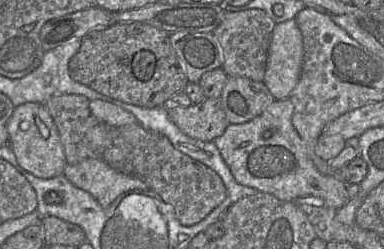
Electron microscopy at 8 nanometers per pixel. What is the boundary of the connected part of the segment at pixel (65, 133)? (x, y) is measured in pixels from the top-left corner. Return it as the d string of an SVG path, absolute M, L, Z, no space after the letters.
M75 94L55 95L43 103L57 128L67 164L74 165L86 159L99 159L123 174L143 180L149 189L158 193L174 208L177 219L184 226L199 223L226 199L227 190L220 176L201 162L176 150L167 137L147 130L139 123L111 126L91 113L89 103L90 100L87 97Z

